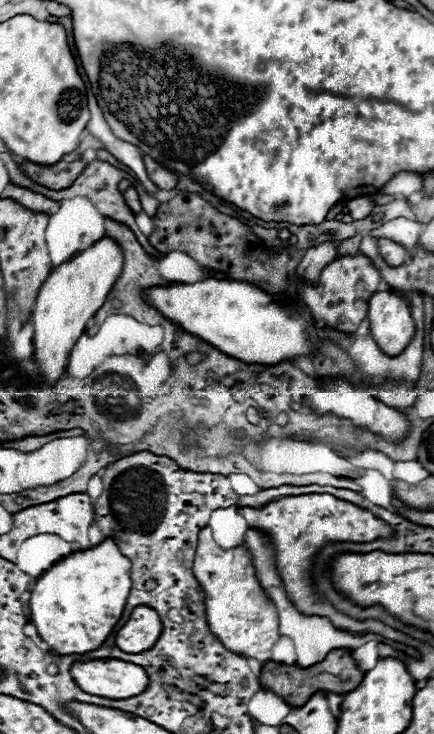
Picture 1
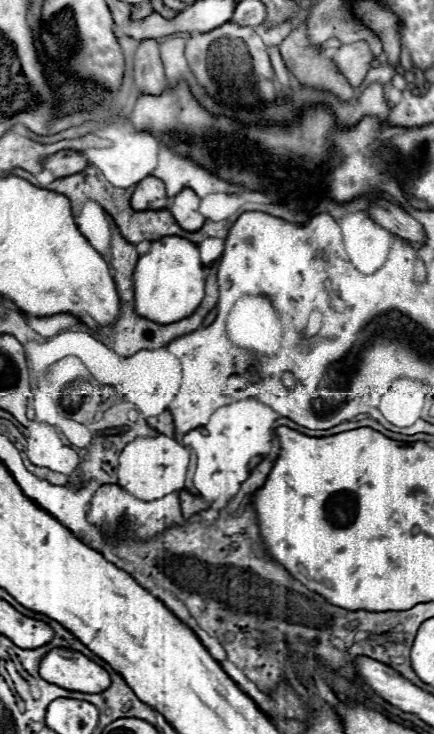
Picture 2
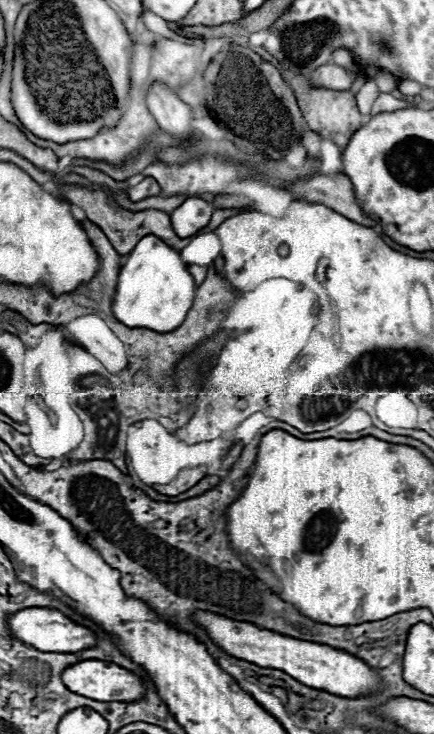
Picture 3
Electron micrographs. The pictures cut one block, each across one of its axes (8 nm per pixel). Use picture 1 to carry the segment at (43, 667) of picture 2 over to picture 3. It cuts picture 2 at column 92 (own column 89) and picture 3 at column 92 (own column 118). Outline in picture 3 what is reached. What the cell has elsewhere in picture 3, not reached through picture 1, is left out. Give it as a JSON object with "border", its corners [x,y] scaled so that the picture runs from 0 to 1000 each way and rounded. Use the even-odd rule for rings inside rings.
{"border":[[[189,899],[171,907],[157,907],[143,916],[143,929],[175,946],[226,954],[226,956],[318,956],[336,946],[332,926],[309,916],[235,899]]]}

